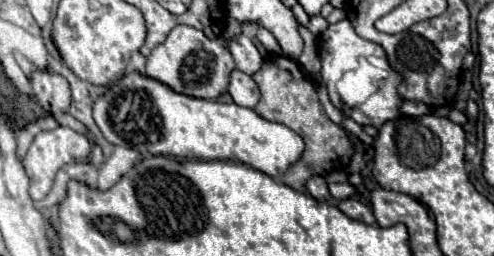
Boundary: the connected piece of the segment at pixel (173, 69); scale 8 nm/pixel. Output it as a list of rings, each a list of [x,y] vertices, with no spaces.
[[[177,25],[171,29],[167,39],[157,45],[147,57],[147,75],[167,83],[175,91],[183,91],[191,97],[215,99],[229,85],[229,73],[235,69],[229,51],[223,51],[223,45],[217,39],[205,37],[203,31],[193,29],[189,25]]]

